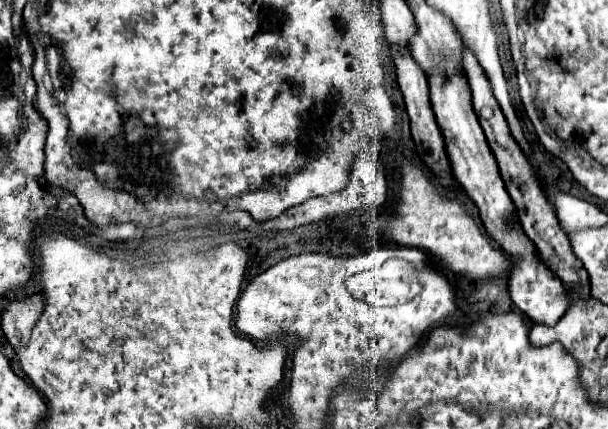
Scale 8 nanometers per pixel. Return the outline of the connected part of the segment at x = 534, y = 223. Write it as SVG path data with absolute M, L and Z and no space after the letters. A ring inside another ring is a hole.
M465 50L465 54L463 54L463 66L465 66L465 76L469 80L471 94L473 94L473 110L477 114L477 118L479 118L479 124L481 124L485 136L487 136L489 146L491 146L495 158L497 158L501 178L505 180L507 192L509 192L509 196L515 202L515 208L517 208L517 214L519 214L519 222L521 222L525 234L535 242L541 260L549 266L551 272L557 274L557 278L567 286L567 290L577 290L579 298L589 298L591 294L589 294L589 284L587 284L583 266L577 260L577 256L573 254L569 238L563 234L563 230L561 230L561 226L557 222L555 210L553 210L551 202L547 200L547 196L545 196L545 192L541 188L541 182L535 176L529 160L525 158L525 154L521 152L519 144L509 134L509 126L505 122L505 116L503 116L497 100L493 98L491 86L489 86L489 82L485 78L481 66L477 64L477 58L469 50Z

